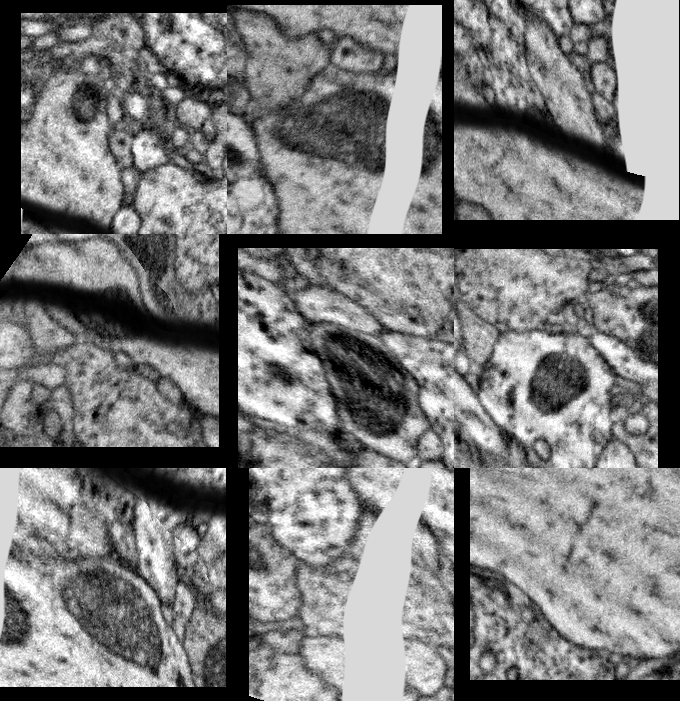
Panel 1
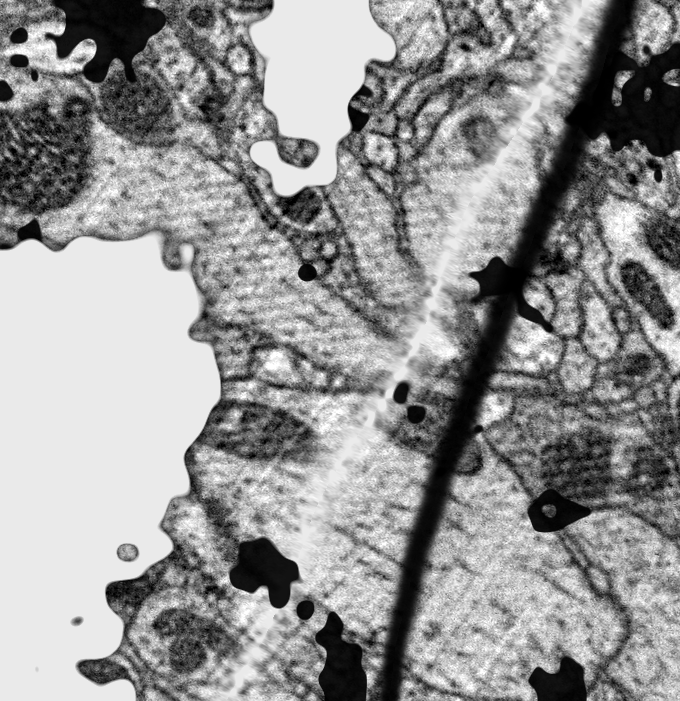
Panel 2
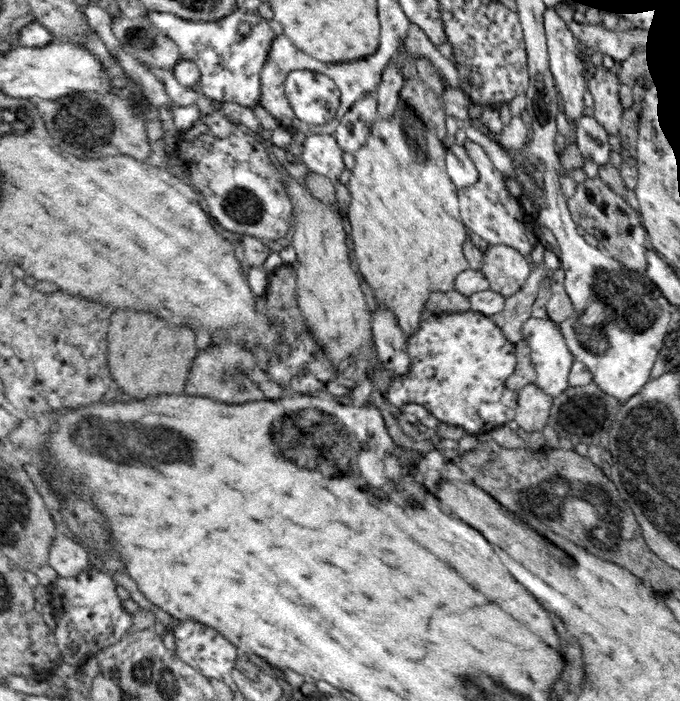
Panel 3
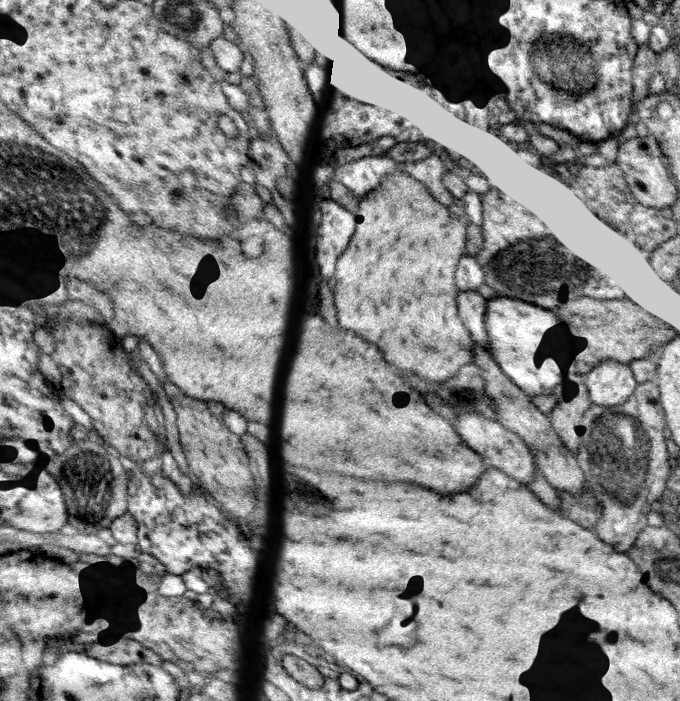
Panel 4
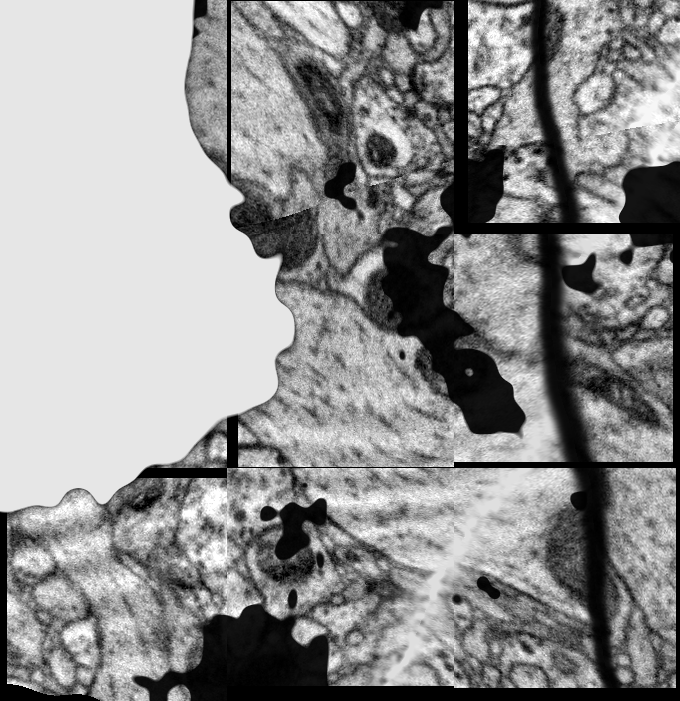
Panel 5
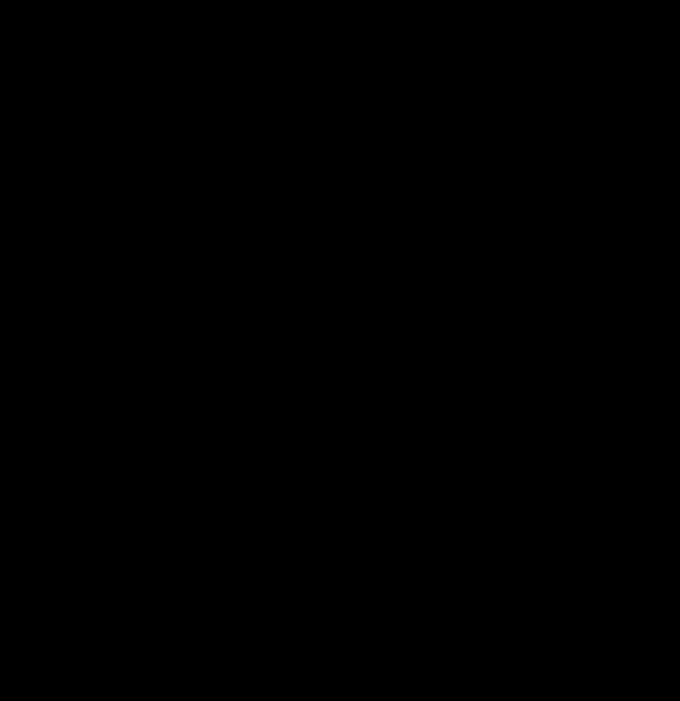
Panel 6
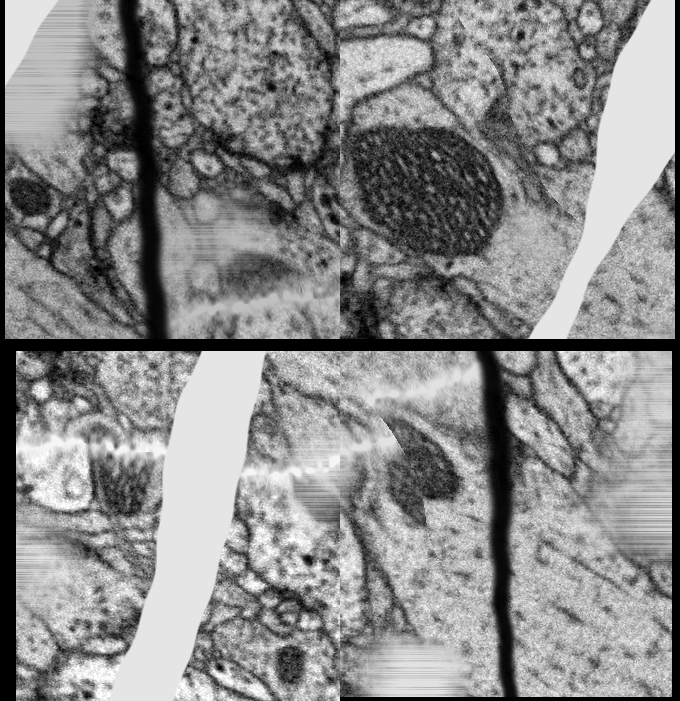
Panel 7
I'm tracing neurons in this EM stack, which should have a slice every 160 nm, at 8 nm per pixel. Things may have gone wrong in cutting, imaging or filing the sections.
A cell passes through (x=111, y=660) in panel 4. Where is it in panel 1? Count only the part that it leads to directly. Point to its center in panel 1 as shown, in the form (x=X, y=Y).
(x=627, y=364)

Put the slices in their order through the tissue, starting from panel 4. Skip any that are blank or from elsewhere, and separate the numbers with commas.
4, 7, 1, 2, 3, 5

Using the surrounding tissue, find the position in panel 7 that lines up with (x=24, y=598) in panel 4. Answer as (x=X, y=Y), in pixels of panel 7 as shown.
(x=60, y=590)

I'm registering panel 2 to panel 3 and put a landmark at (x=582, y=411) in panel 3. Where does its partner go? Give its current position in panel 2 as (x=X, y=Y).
(x=637, y=361)

